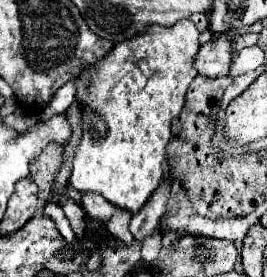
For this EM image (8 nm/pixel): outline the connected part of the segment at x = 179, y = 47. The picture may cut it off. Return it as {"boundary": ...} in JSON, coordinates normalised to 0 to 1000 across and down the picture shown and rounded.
{"boundary":[[[715,69],[640,97],[566,90],[543,119],[431,162],[371,227],[303,256],[288,357],[311,372],[311,495],[273,581],[258,668],[303,697],[371,697],[423,740],[513,769],[610,661],[618,538],[640,502],[640,437],[678,408],[708,300],[738,278],[723,220],[745,184],[745,112]]]}

